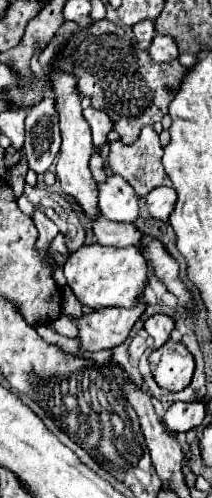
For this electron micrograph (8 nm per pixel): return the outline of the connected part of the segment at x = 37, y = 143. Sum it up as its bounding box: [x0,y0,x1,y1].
[23,98,61,174]

